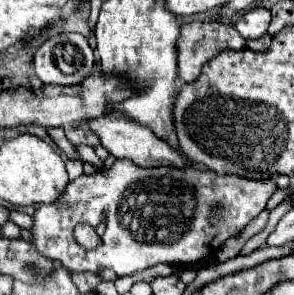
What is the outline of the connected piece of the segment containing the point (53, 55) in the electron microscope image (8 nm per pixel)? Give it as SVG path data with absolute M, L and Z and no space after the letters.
M62 33L46 39L34 53L34 69L46 85L78 85L90 73L94 53L80 33Z

